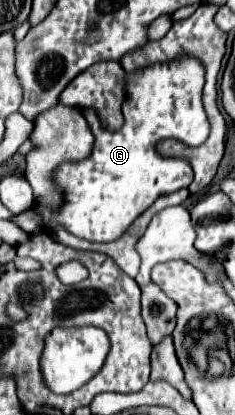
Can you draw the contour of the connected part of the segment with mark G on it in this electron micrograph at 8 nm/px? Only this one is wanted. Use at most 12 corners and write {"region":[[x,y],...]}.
{"region":[[201,61],[127,75],[125,123],[93,109],[87,159],[65,161],[43,229],[121,237],[159,195],[189,187],[171,137],[209,137]]}

